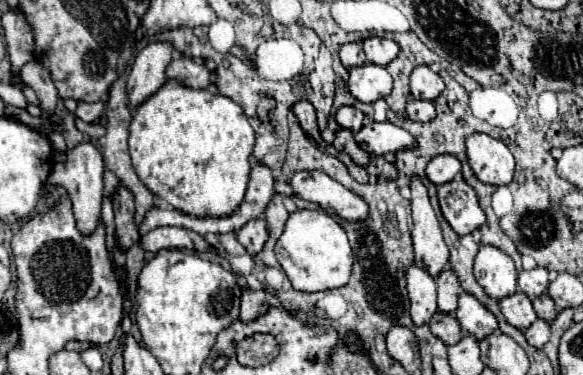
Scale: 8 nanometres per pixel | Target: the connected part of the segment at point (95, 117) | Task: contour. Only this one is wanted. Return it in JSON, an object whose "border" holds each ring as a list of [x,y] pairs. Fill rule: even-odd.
{"border":[[[102,100],[100,102],[94,102],[94,104],[78,102],[78,108],[76,108],[74,116],[80,118],[80,120],[84,120],[84,122],[88,122],[88,124],[98,124],[104,108],[106,108],[106,104]]]}

